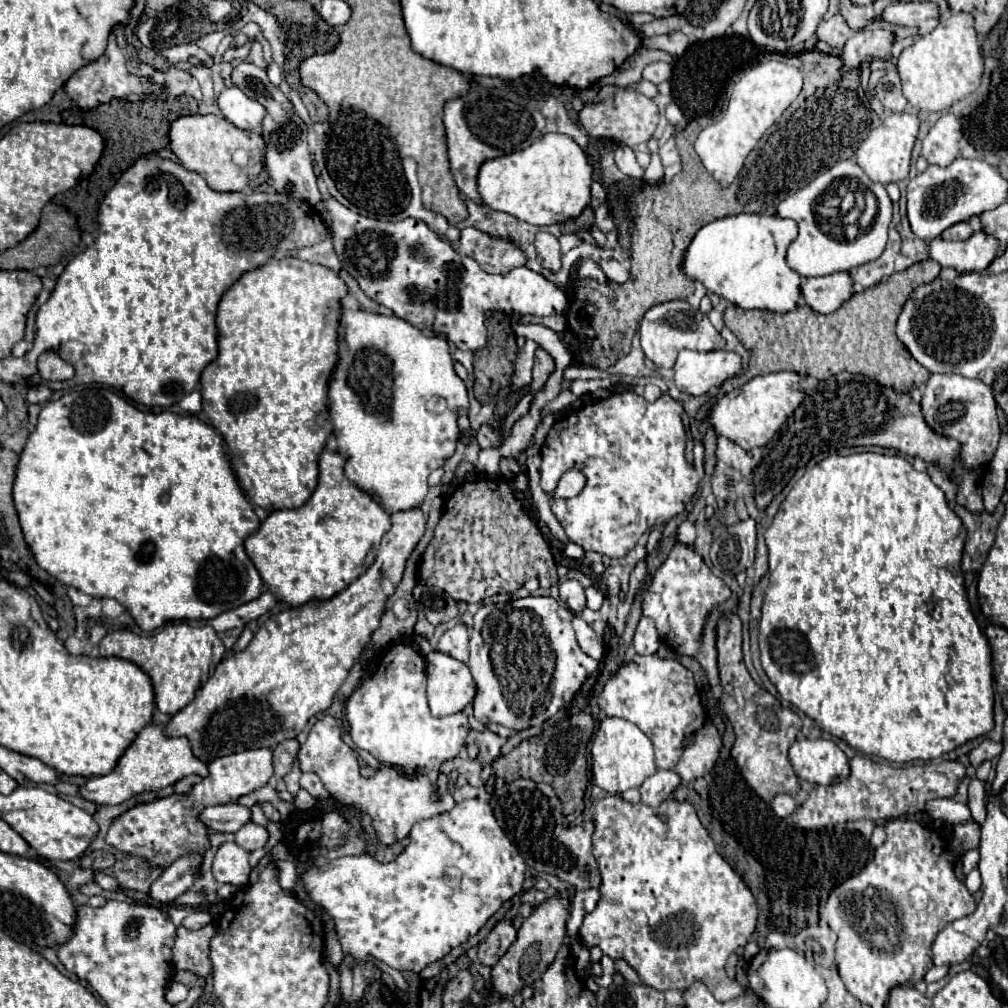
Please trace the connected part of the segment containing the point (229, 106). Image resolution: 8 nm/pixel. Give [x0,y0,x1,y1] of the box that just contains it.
[217,87,265,131]

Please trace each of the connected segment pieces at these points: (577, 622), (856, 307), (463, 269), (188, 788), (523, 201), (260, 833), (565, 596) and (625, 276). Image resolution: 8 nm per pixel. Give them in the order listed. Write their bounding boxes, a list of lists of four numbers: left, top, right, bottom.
[[573,615,603,661],[723,261,939,393],[327,199,567,351],[175,775,201,793],[477,133,591,225],[235,821,267,851],[559,579,585,613],[599,259,629,283]]

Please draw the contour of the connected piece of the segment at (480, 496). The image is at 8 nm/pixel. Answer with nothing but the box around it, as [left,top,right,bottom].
[419,475,557,603]

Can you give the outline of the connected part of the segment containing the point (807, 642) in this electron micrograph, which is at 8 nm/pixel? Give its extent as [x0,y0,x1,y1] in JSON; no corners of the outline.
[759,453,993,763]

